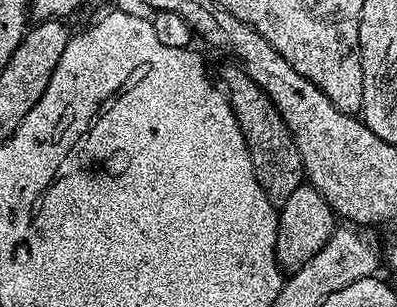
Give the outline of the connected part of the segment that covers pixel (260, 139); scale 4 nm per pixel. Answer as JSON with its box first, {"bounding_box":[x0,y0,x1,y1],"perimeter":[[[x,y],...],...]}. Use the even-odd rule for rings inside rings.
{"bounding_box":[221,67,304,206],"perimeter":[[[241,67],[226,68],[222,72],[221,83],[230,97],[230,105],[236,114],[236,122],[244,134],[244,142],[248,146],[248,154],[252,158],[252,166],[256,170],[256,178],[264,190],[266,197],[275,206],[288,202],[288,197],[304,183],[300,150],[272,98],[264,94],[264,90]]]}

